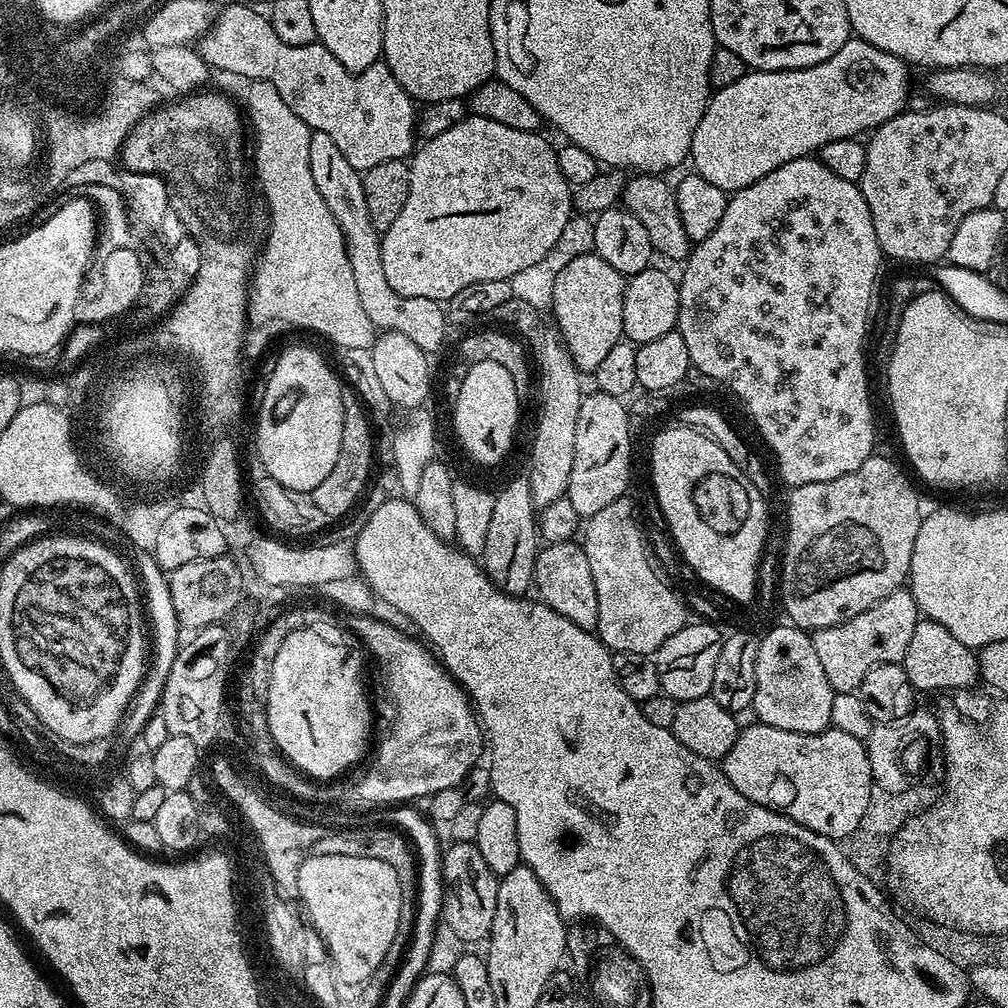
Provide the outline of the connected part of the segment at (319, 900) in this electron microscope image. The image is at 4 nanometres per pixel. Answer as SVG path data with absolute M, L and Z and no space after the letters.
M314 855L302 862L298 870L298 890L299 903L311 927L320 931L339 979L360 986L384 963L386 950L390 950L398 930L402 894L394 866L378 862L378 858Z

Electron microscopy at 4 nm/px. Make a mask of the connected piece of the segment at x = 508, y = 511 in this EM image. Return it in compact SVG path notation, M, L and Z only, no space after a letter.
M527 479L512 480L494 495L494 510L486 533L486 550L482 557L484 573L508 595L525 595L536 574L536 553L542 541L538 535L538 509L531 497Z

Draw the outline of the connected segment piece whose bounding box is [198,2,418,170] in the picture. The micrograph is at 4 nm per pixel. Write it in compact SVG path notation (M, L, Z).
M237 2L234 5L221 7L215 13L212 27L198 40L200 57L208 64L209 69L229 72L232 76L241 76L244 82L269 80L282 94L282 102L306 122L313 132L327 134L342 154L346 154L346 162L358 170L378 166L378 162L391 160L407 161L418 144L418 108L412 97L402 90L398 78L388 69L387 64L377 62L361 72L348 72L330 50L322 43L310 46L290 46L274 34L274 26L263 11L255 12L248 4Z

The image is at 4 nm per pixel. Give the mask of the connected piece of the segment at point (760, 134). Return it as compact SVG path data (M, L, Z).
M849 38L838 54L830 54L826 62L818 62L809 68L781 72L745 71L745 76L738 77L733 84L713 91L702 114L702 122L698 122L698 130L694 130L690 164L696 167L693 168L695 175L706 178L706 182L718 186L718 190L725 194L741 192L746 186L758 182L758 178L766 178L770 170L778 170L778 166L786 162L819 153L826 142L859 137L905 111L908 72L909 65L903 60L859 38Z

